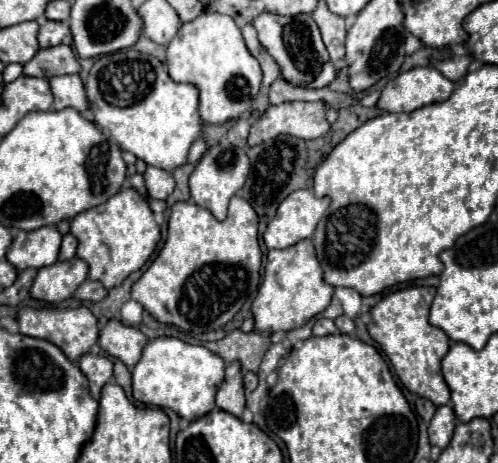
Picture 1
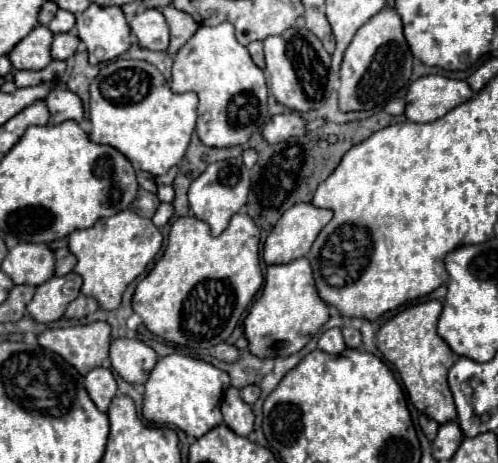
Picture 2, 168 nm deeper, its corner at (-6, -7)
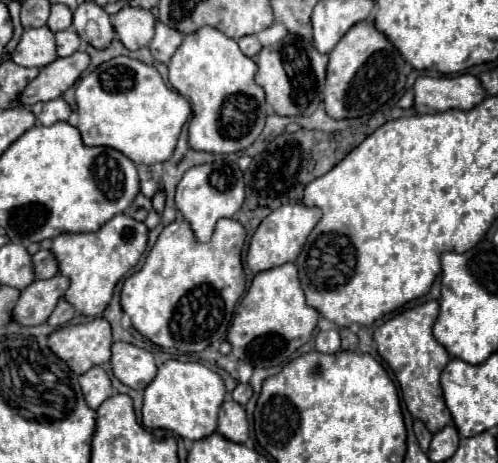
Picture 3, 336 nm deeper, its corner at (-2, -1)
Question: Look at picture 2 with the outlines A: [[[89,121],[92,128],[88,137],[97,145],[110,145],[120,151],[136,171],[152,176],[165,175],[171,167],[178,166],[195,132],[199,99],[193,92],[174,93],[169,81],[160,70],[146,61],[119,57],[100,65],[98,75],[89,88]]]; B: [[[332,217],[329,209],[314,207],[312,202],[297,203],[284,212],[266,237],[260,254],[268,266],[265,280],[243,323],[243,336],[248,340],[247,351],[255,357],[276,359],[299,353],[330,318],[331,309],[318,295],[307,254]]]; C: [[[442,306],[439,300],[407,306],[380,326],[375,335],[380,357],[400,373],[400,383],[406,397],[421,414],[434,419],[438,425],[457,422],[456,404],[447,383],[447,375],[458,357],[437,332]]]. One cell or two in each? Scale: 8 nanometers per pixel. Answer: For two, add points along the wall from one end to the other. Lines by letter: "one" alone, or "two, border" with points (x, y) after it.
A: one
B: two, border (306, 258), (301, 256), (284, 264), (270, 264), (268, 266)
C: one

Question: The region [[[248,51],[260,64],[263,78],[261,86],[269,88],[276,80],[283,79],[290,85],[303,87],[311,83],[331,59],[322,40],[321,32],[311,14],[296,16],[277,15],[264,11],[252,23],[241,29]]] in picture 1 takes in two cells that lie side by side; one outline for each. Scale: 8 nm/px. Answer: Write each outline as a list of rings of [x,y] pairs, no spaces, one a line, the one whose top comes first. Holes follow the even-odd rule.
[[[264,11],[252,24],[257,30],[259,42],[280,65],[282,79],[290,85],[303,87],[304,84],[311,83],[320,74],[322,67],[331,61],[320,29],[311,14],[289,16]]]
[[[252,23],[245,24],[241,29],[242,35],[248,51],[260,64],[262,69],[263,78],[261,86],[269,88],[273,82],[282,79],[280,65],[276,63],[272,55],[269,54],[268,50],[262,46],[257,38],[257,30],[255,30]]]

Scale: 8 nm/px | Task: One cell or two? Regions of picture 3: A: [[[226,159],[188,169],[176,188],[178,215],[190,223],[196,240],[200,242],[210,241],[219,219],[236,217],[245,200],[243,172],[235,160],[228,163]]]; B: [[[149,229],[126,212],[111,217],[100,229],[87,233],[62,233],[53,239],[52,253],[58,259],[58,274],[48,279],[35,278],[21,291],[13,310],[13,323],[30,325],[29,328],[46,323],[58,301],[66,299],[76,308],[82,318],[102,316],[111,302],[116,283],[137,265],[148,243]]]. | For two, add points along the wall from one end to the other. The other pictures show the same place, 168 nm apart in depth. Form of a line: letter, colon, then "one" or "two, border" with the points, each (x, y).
A: one
B: two, border (58, 274), (63, 274), (69, 278), (69, 284), (63, 297)

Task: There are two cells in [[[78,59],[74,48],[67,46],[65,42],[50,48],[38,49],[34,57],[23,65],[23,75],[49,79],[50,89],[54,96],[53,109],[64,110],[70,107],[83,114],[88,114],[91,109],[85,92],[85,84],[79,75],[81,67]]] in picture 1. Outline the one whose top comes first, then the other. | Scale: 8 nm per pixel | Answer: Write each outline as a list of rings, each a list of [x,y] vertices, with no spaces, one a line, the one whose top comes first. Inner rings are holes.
[[[65,42],[38,49],[34,57],[23,65],[23,75],[51,79],[54,76],[79,74],[81,67],[78,59],[74,48]]]
[[[79,74],[54,76],[49,81],[54,96],[53,109],[64,110],[70,107],[83,114],[90,113],[85,84]]]

